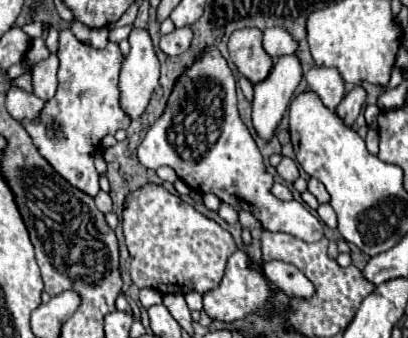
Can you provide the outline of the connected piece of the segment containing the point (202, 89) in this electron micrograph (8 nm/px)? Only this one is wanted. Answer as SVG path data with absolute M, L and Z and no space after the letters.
M223 55L219 59L211 59L211 61L195 61L191 67L187 67L183 71L183 75L177 79L177 83L169 95L163 115L147 131L145 139L141 141L141 145L137 149L137 155L145 167L169 165L191 189L201 191L201 193L211 191L221 201L233 205L237 211L241 211L241 209L251 211L263 223L263 229L283 231L283 233L289 233L303 241L319 241L323 237L321 221L315 215L311 215L299 201L281 201L271 195L273 177L265 171L263 157L261 157L249 129L239 119L235 77L233 77L233 71L229 69L227 61L223 59Z

